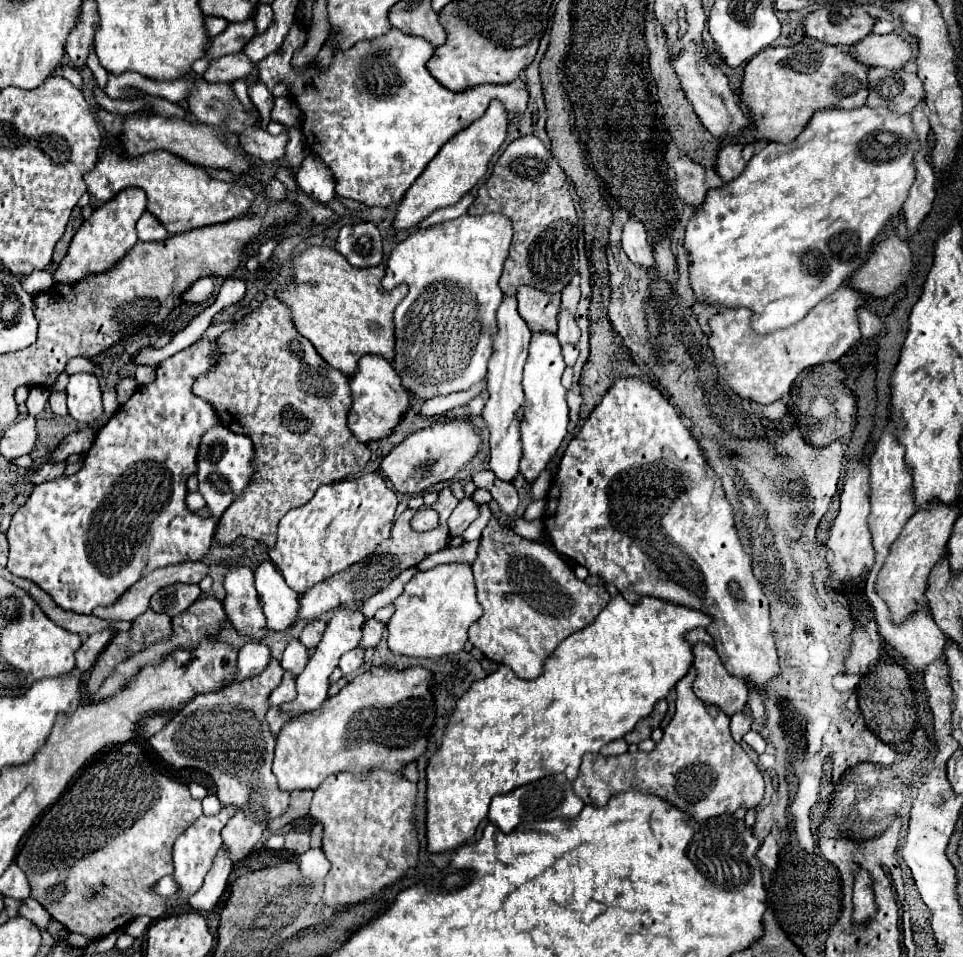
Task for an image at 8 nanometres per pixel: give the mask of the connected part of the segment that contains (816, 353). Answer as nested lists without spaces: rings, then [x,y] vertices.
[[[843,284],[837,292],[817,304],[803,320],[771,334],[753,332],[751,308],[729,308],[727,312],[715,314],[709,322],[709,346],[715,354],[717,372],[735,394],[757,404],[771,404],[781,396],[789,396],[793,380],[803,370],[815,364],[835,362],[859,344],[861,332],[857,312],[863,302],[863,294],[849,284]]]

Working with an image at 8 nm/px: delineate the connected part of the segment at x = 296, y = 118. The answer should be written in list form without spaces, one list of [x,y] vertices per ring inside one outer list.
[[[275,98],[275,108],[271,112],[273,120],[279,120],[285,128],[301,128],[301,110],[291,98]]]

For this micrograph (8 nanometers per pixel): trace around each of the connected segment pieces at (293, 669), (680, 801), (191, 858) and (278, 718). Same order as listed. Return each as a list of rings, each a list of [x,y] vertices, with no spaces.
[[[291,640],[291,642],[287,644],[287,648],[285,648],[285,652],[283,652],[281,666],[283,666],[283,670],[291,672],[293,678],[297,678],[297,676],[305,670],[309,658],[311,658],[311,656],[309,656],[307,646],[303,646],[299,640]]]
[[[695,668],[685,674],[675,686],[677,710],[669,726],[663,730],[661,742],[651,752],[625,752],[621,756],[585,754],[579,776],[573,782],[575,794],[591,806],[603,806],[611,794],[625,792],[637,786],[643,792],[657,794],[677,808],[685,808],[697,820],[735,812],[739,806],[755,808],[765,790],[763,774],[747,756],[741,744],[731,738],[729,716],[713,704],[703,704],[693,694]]]
[[[221,808],[221,812],[217,816],[201,816],[199,820],[195,820],[175,842],[173,846],[173,860],[175,860],[175,878],[179,882],[179,894],[181,898],[189,898],[193,896],[199,886],[203,884],[203,878],[205,874],[209,872],[211,864],[213,864],[213,858],[215,858],[215,852],[221,844],[221,828],[223,824],[227,822],[227,816],[231,816],[229,812],[235,812],[235,808]]]
[[[273,706],[273,708],[267,712],[267,722],[269,722],[269,726],[271,726],[271,732],[275,732],[275,734],[281,730],[281,726],[283,726],[287,720],[291,720],[291,716],[287,716],[287,712],[281,714],[281,706]]]

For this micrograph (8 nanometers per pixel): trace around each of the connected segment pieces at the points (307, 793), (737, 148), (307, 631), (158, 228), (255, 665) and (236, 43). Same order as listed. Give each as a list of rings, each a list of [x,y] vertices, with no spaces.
[[[295,790],[291,794],[291,804],[289,804],[287,812],[279,816],[281,826],[307,816],[309,814],[311,798],[313,798],[313,792],[311,790]]]
[[[725,144],[717,156],[717,174],[725,182],[735,180],[743,172],[751,156],[753,156],[753,144]]]
[[[311,620],[311,622],[303,628],[299,640],[301,640],[303,644],[307,644],[309,648],[315,648],[315,646],[319,644],[323,632],[325,632],[325,626],[327,626],[327,624],[325,624],[323,620]]]
[[[145,212],[137,222],[137,236],[141,242],[153,242],[167,238],[169,232],[149,212]]]
[[[249,642],[239,650],[239,660],[237,660],[237,668],[239,668],[239,676],[235,682],[239,680],[247,680],[253,678],[257,674],[261,674],[271,660],[271,652],[265,644],[261,642]]]
[[[253,20],[229,24],[223,34],[211,38],[211,48],[207,50],[207,58],[221,58],[227,54],[241,52],[253,36],[255,36],[255,22]]]

